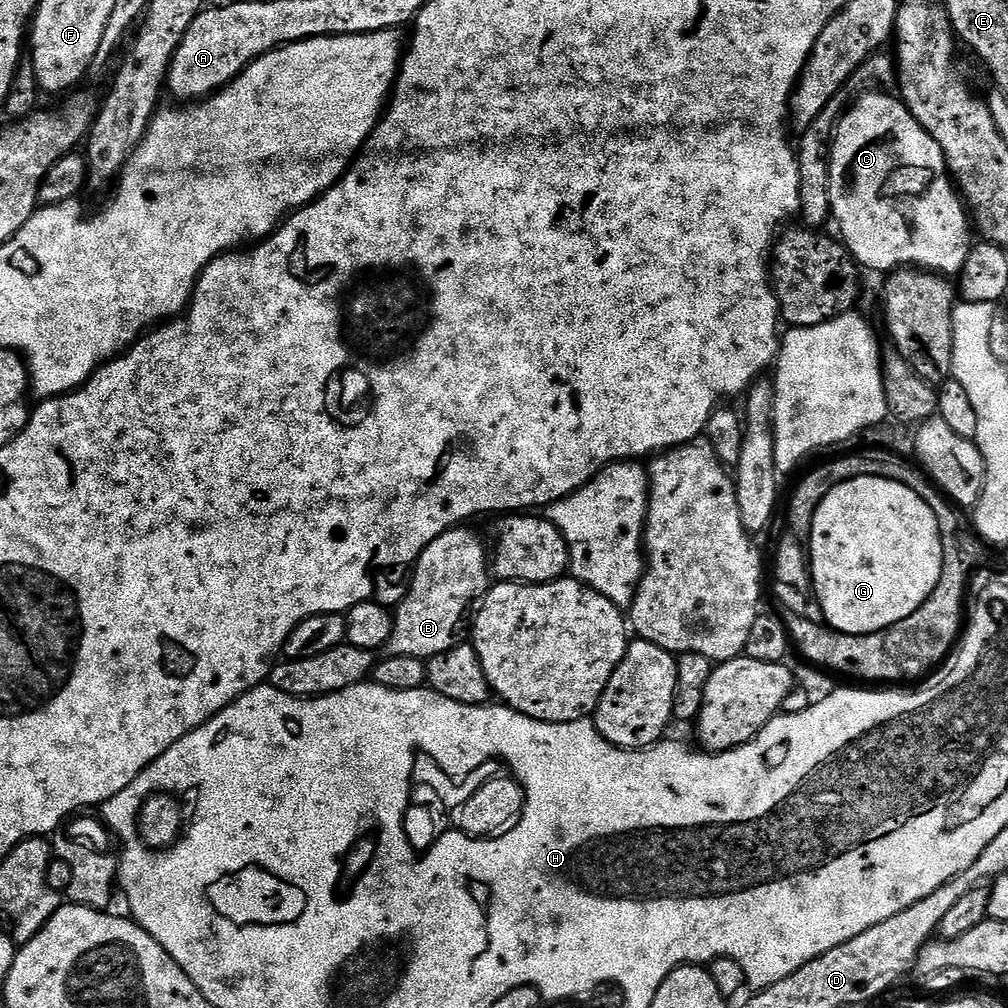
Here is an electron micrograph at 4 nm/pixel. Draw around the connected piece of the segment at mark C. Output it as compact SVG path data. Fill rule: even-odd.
M868 90L857 95L856 100L851 101L850 107L841 115L835 133L832 137L832 161L830 162L830 206L832 207L831 219L836 220L840 227L839 239L848 248L850 255L855 258L861 269L879 274L895 272L898 268L922 268L929 272L935 272L945 278L959 277L960 272L966 266L966 258L972 253L974 232L970 227L970 213L952 179L948 175L948 163L942 154L942 146L930 138L930 134L910 114L910 110L904 101L895 95L887 96L884 90Z

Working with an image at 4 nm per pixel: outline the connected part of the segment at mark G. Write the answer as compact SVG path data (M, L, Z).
M854 478L841 484L832 484L828 488L826 498L818 506L818 510L812 519L812 534L810 537L810 575L812 587L816 590L816 596L820 599L820 611L826 624L835 632L842 632L846 635L864 636L881 632L884 629L910 618L919 608L927 605L932 592L938 586L938 582L944 575L944 543L940 541L942 523L936 517L936 512L911 488L904 484L903 479L887 480L886 478Z

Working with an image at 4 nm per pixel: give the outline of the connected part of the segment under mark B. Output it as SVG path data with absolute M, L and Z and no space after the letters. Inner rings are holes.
M457 526L449 532L444 532L430 546L422 550L410 572L412 589L406 598L394 610L394 630L388 640L386 648L393 656L413 656L422 661L442 654L446 650L456 647L458 637L456 631L468 612L472 603L483 598L490 587L490 548L484 545L484 540L476 532L471 532L468 526Z

